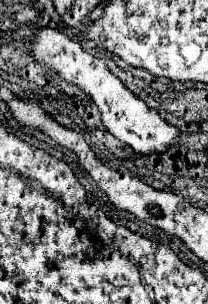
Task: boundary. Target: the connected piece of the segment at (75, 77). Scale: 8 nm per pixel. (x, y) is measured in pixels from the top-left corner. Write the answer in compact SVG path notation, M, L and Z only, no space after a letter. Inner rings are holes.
M48 27L38 29L36 39L32 43L32 55L36 57L36 61L54 67L60 73L62 79L78 85L84 93L88 93L92 97L92 101L100 107L102 121L104 121L106 129L116 139L130 145L136 153L140 153L140 155L148 155L148 153L154 153L154 151L162 153L178 137L178 129L172 127L170 123L166 123L158 115L158 111L150 109L116 75L112 75L104 61L100 61L100 59L92 57L90 53L86 53L76 41L68 39L60 31L54 31L54 29L48 29Z

